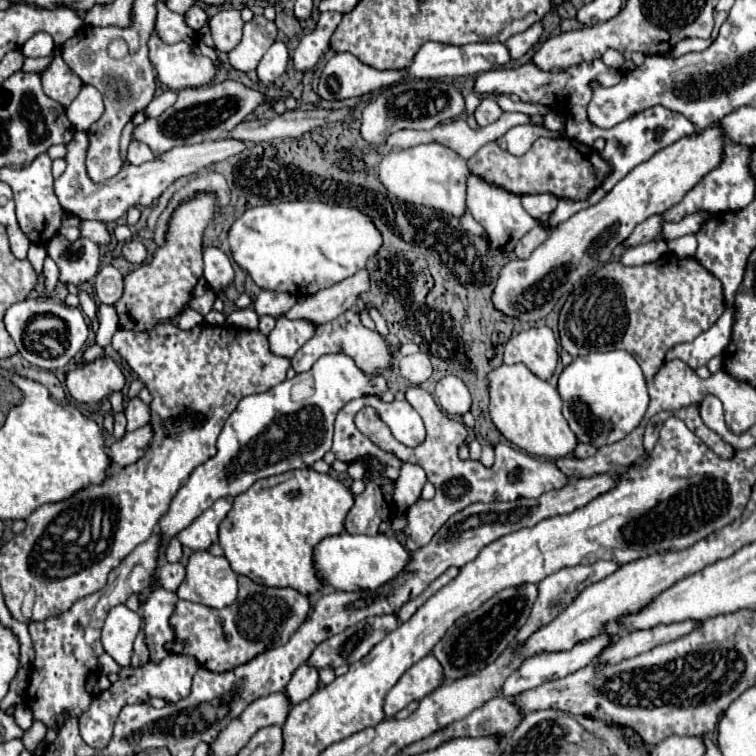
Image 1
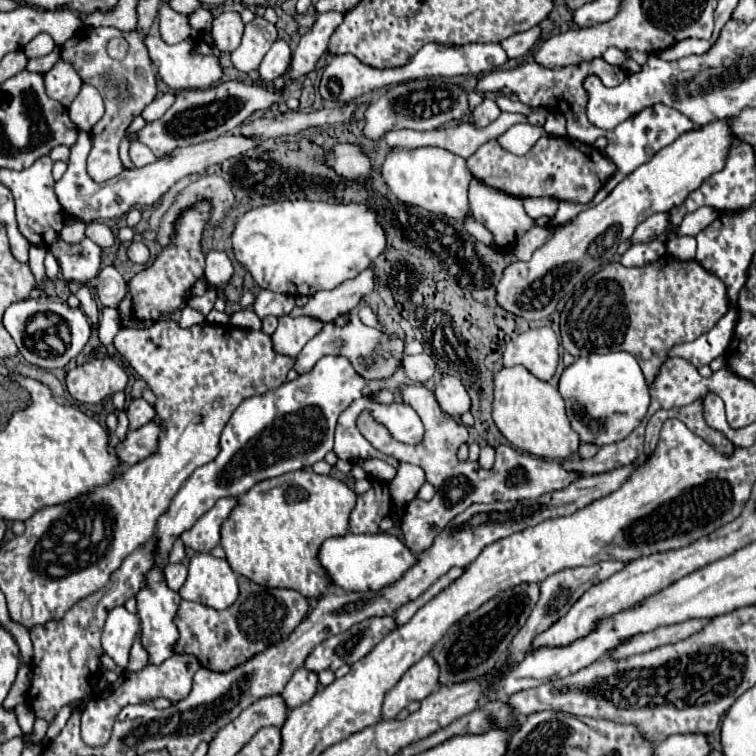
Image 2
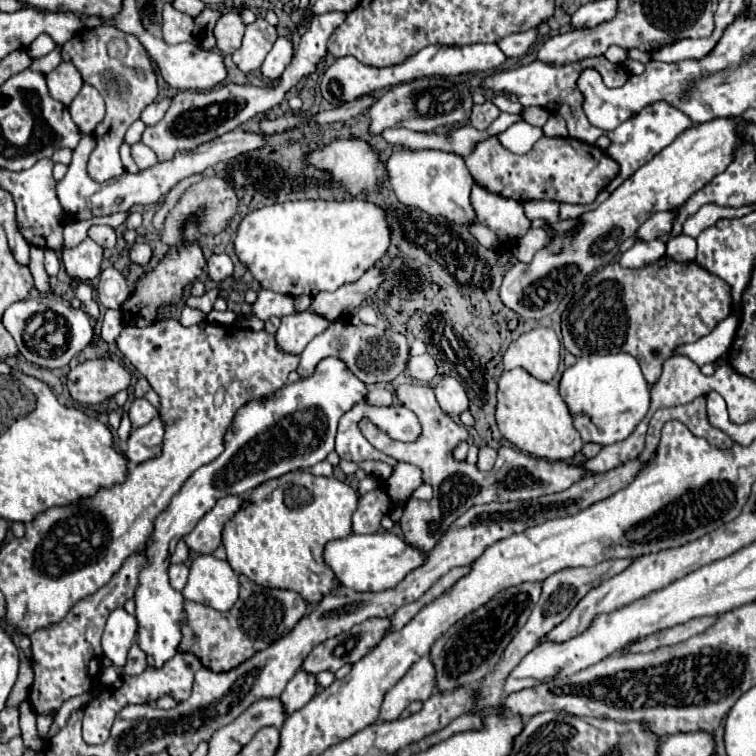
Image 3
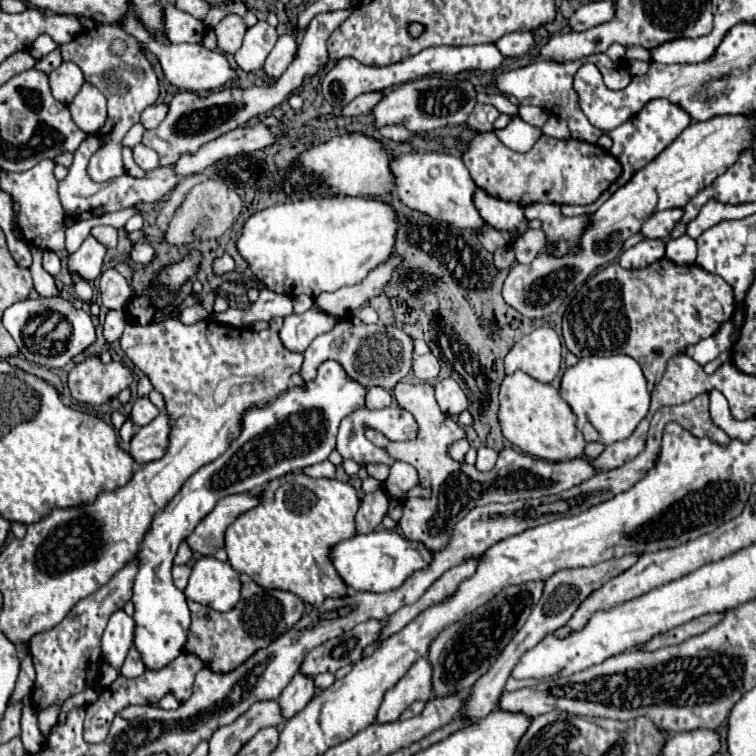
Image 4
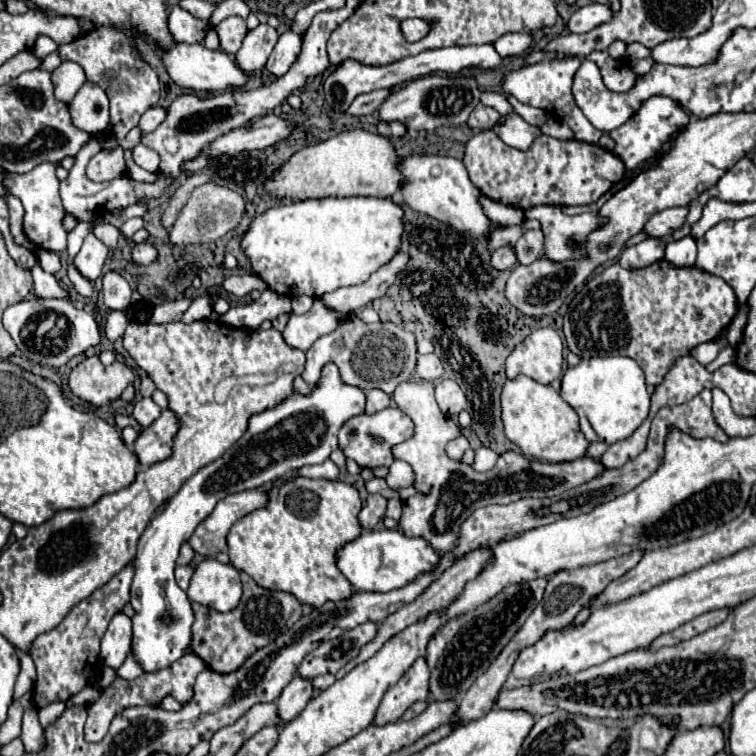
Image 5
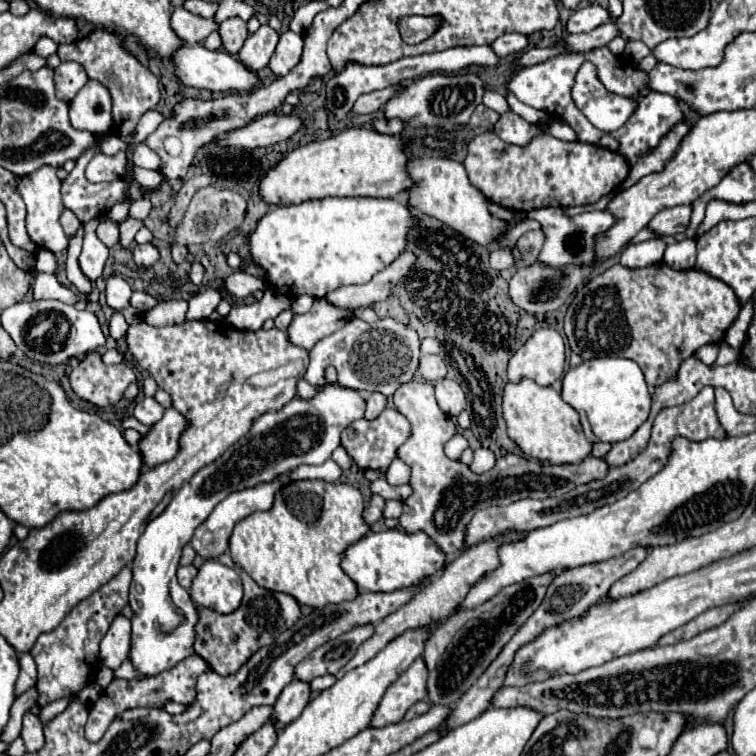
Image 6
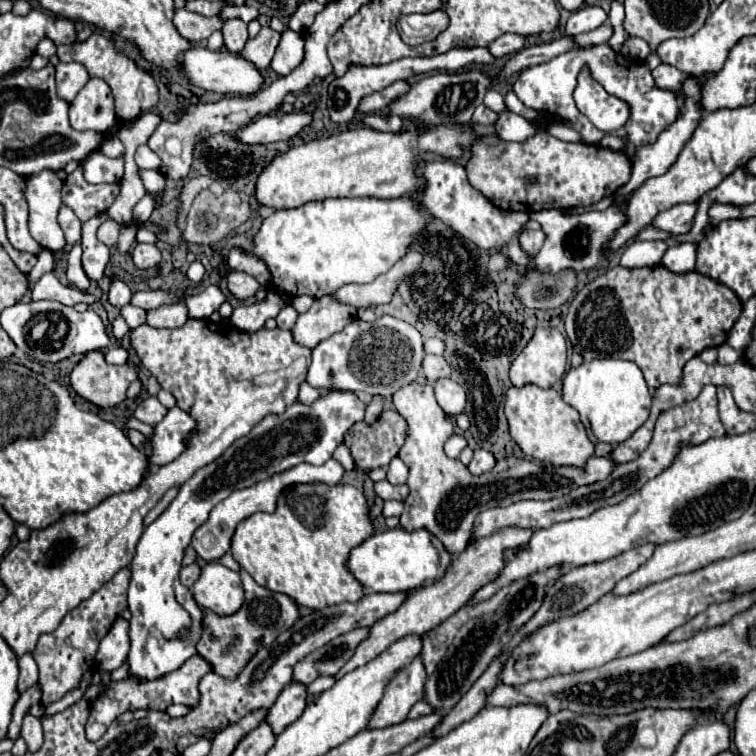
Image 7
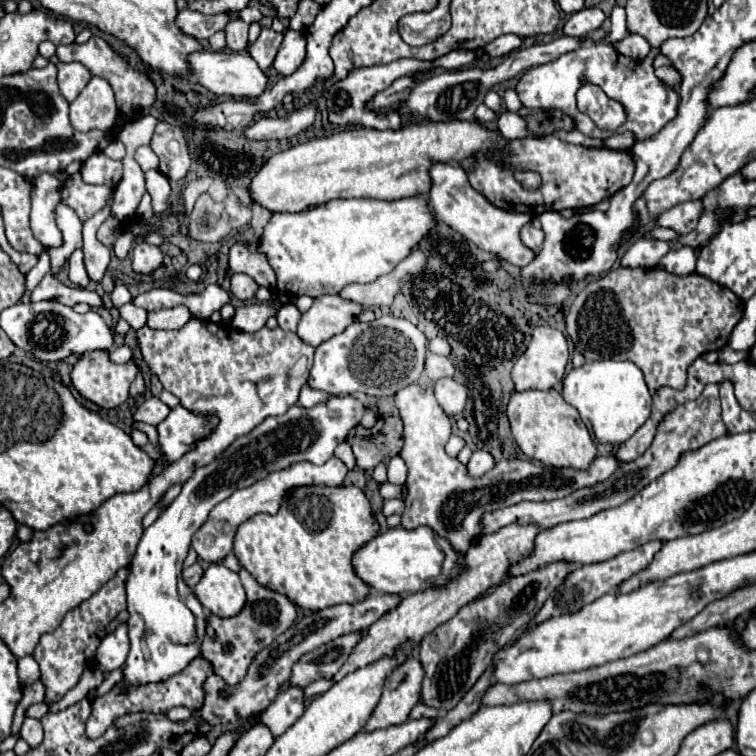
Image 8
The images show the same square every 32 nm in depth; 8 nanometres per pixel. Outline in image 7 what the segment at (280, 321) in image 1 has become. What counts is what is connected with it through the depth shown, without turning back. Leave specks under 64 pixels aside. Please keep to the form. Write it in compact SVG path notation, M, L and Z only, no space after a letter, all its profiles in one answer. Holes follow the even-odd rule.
M330 296L316 298L312 308L298 316L292 338L302 346L312 348L316 342L340 332L352 318L356 318L356 308L340 306L340 302L332 302Z

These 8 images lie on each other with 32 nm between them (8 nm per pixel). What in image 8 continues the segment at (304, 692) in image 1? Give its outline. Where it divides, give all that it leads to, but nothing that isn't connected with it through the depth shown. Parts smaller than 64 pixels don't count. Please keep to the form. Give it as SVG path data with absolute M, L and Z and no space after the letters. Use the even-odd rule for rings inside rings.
M288 686L282 688L272 706L260 714L260 722L266 724L274 736L280 736L302 716L304 708L304 690L300 686Z

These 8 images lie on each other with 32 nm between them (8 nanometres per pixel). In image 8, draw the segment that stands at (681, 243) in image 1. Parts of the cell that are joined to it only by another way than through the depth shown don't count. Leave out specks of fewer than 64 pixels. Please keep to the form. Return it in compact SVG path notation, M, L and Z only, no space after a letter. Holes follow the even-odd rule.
M680 246L678 250L672 248L662 260L660 266L672 274L692 274L696 272L696 250L692 246Z

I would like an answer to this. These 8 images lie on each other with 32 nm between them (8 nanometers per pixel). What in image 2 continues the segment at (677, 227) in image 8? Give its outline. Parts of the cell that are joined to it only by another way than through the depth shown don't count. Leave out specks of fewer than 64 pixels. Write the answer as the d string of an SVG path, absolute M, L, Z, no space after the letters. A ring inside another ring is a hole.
M652 214L634 230L630 242L640 244L640 242L650 242L654 238L662 238L664 226L668 226L668 214Z

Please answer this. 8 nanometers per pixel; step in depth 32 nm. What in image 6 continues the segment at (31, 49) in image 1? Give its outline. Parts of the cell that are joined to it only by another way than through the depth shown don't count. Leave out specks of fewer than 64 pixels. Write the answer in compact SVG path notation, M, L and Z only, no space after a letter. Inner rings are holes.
M42 36L38 42L36 42L36 46L34 46L34 54L38 54L38 56L42 56L42 58L48 58L50 54L54 54L56 52L56 44L50 40L50 38L46 38L46 36Z

